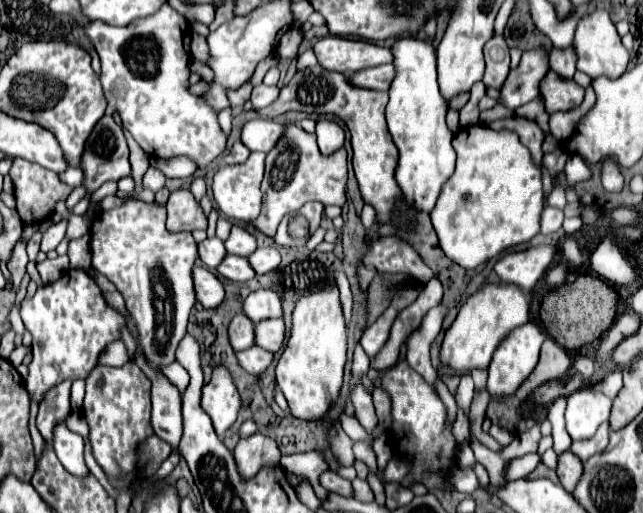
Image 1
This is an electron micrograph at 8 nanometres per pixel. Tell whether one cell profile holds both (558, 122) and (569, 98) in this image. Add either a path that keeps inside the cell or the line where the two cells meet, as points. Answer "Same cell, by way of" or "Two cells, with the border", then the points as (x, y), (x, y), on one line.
Two cells, with the border (549, 115), (552, 115), (559, 111), (571, 111), (579, 107), (585, 98), (585, 89)

